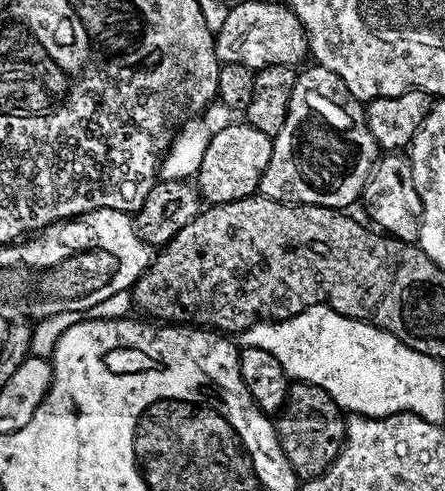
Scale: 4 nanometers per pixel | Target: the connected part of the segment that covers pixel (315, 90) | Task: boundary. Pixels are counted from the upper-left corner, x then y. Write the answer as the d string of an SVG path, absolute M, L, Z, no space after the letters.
M312 63L305 73L301 72L294 83L294 91L290 95L290 107L286 111L286 123L282 123L282 131L278 131L278 135L272 142L272 154L270 155L270 163L266 167L266 171L260 176L259 196L269 197L275 201L285 201L291 205L317 205L318 207L330 207L341 211L347 210L347 205L352 205L361 200L364 192L364 184L368 182L368 175L372 168L375 167L378 158L381 156L382 150L380 144L374 139L374 135L370 135L370 129L364 118L365 106L354 95L350 95L350 91L346 87L346 83L342 83L342 79L338 79L338 75L334 75L334 71L330 71L326 67Z

